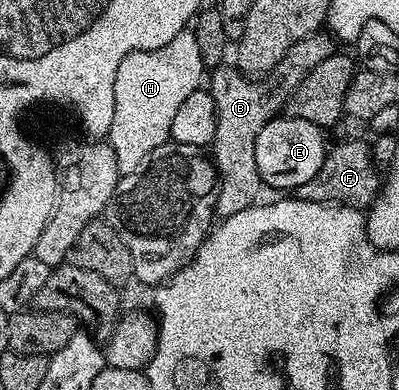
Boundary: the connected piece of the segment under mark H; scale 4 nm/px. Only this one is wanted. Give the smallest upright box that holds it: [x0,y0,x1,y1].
[106,29,206,175]

